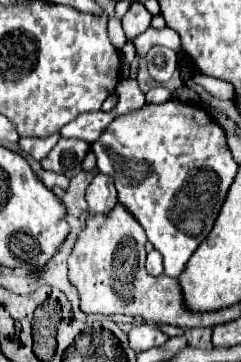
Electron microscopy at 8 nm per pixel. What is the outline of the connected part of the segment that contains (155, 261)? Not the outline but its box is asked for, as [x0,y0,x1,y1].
[147,249,163,275]

